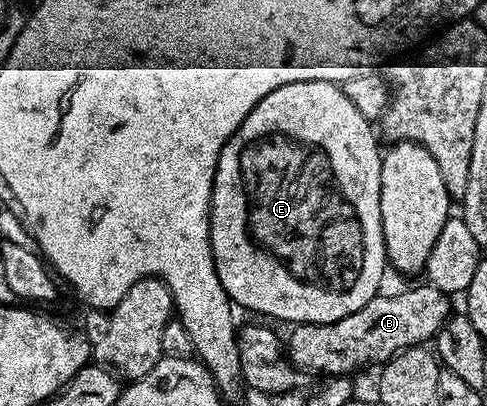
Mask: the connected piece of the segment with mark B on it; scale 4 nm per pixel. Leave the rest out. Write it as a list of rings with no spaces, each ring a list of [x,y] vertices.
[[[427,284],[416,286],[413,290],[404,290],[401,294],[387,294],[381,292],[375,298],[371,298],[358,312],[350,312],[350,316],[342,316],[342,320],[334,320],[326,324],[314,324],[305,322],[291,327],[292,335],[286,338],[286,358],[291,365],[301,372],[313,370],[323,376],[352,376],[355,370],[368,366],[371,362],[383,364],[396,354],[401,354],[409,346],[424,346],[431,343],[442,324],[453,313],[449,295],[443,294],[438,288]]]

